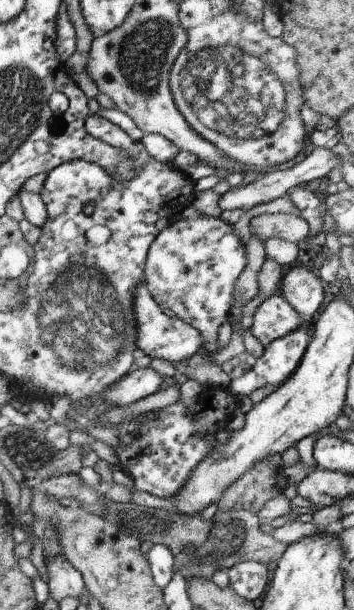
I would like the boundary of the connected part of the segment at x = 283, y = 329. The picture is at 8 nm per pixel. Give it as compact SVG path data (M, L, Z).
M278 292L266 299L256 308L250 333L256 341L266 347L270 342L281 338L305 321Z

